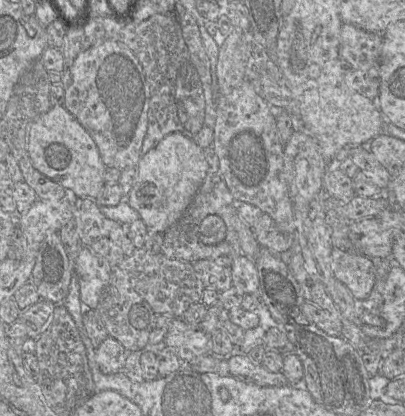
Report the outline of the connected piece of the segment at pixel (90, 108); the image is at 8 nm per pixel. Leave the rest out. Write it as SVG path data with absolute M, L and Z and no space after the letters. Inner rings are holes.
M106 40L80 53L62 72L63 106L95 141L107 167L124 170L136 167L148 128L150 88L143 68L123 43Z

